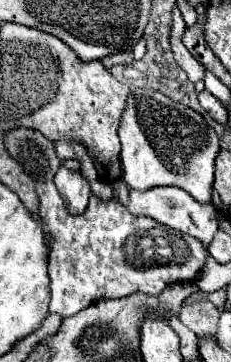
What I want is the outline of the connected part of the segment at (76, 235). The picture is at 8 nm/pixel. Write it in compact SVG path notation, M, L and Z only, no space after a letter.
M52 181L36 183L36 193L40 199L38 213L52 235L52 253L48 265L50 289L52 289L50 313L58 313L62 319L76 315L78 311L90 307L98 299L126 297L136 291L142 291L146 295L158 295L164 287L176 281L194 281L202 271L202 265L206 261L206 251L198 239L178 233L150 217L132 215L116 199L98 201L96 197L90 197L90 205L84 211L84 215L70 215Z

